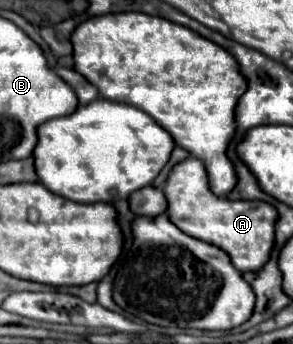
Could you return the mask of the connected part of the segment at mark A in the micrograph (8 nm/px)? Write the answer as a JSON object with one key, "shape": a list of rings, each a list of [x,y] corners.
{"shape":[[[189,156],[173,168],[165,186],[165,196],[169,200],[171,222],[185,234],[225,250],[239,272],[259,270],[269,260],[273,250],[273,222],[277,222],[277,210],[273,210],[273,206],[267,202],[233,202],[215,196],[209,188],[205,164],[199,158]]]}

